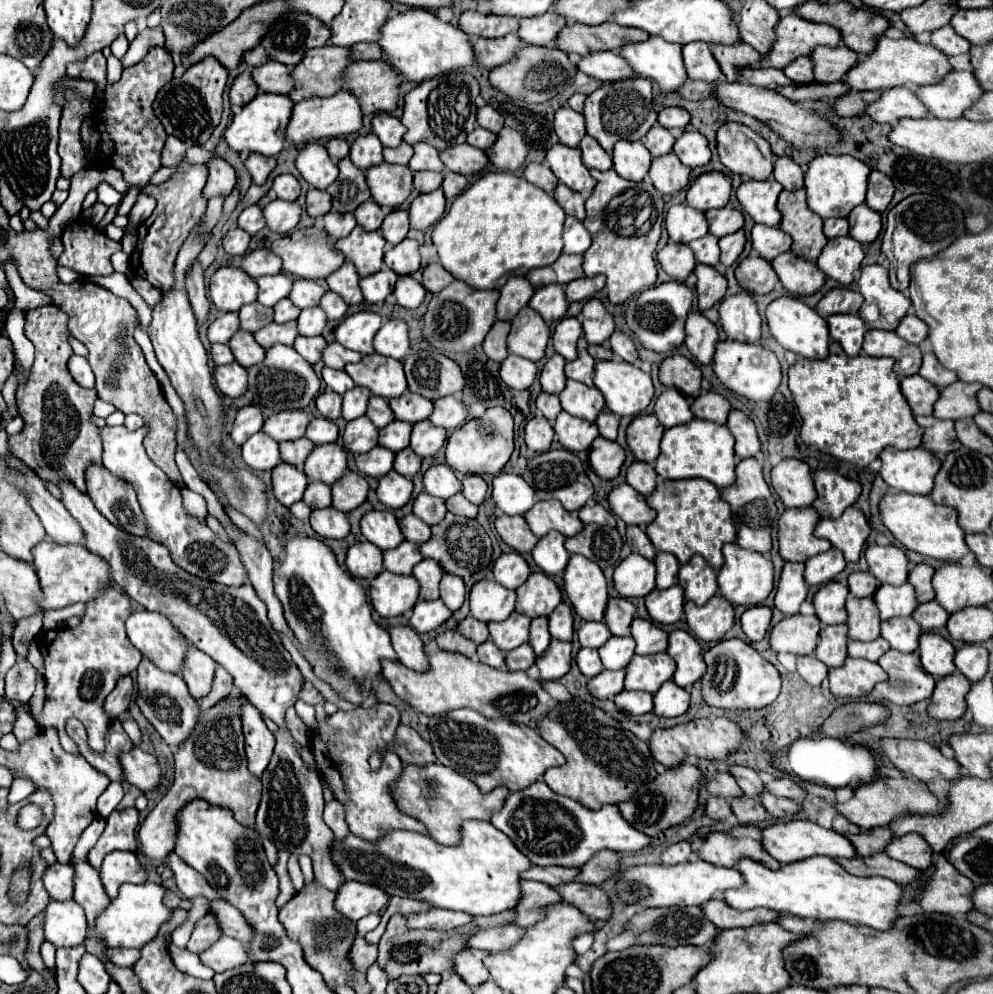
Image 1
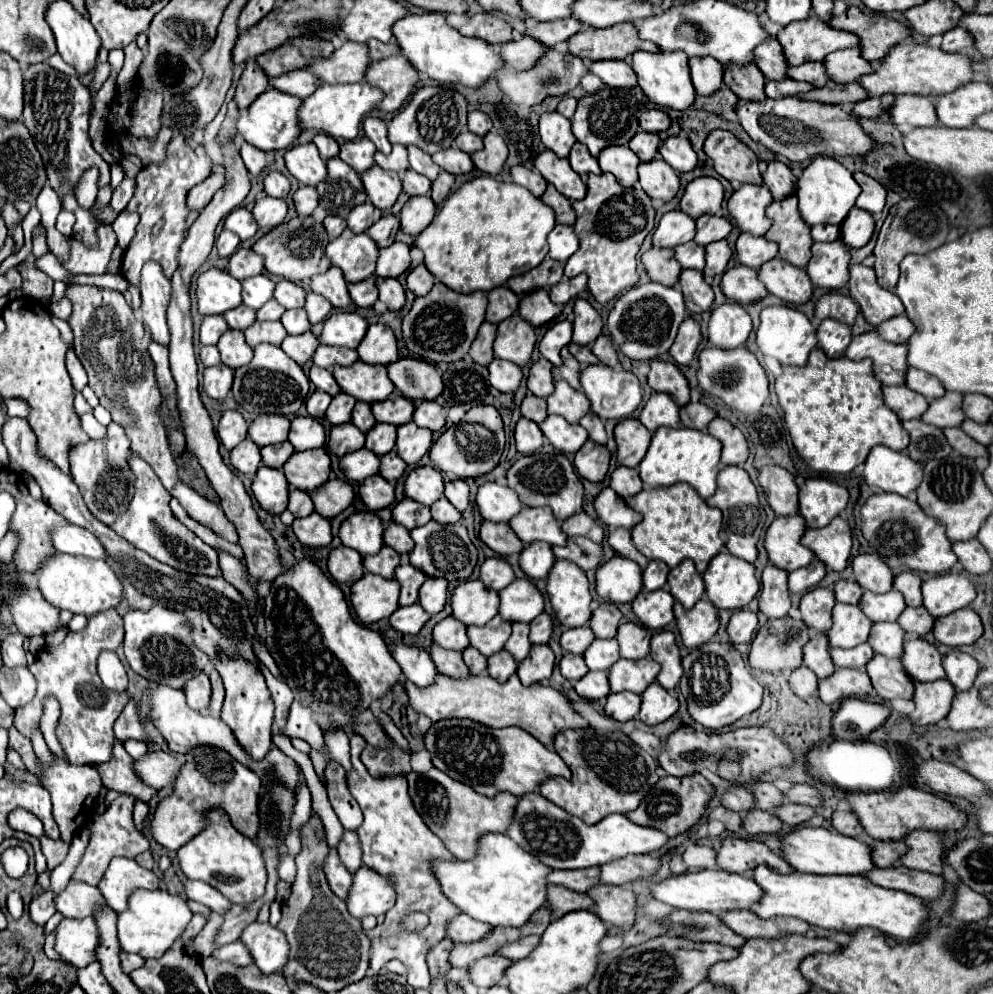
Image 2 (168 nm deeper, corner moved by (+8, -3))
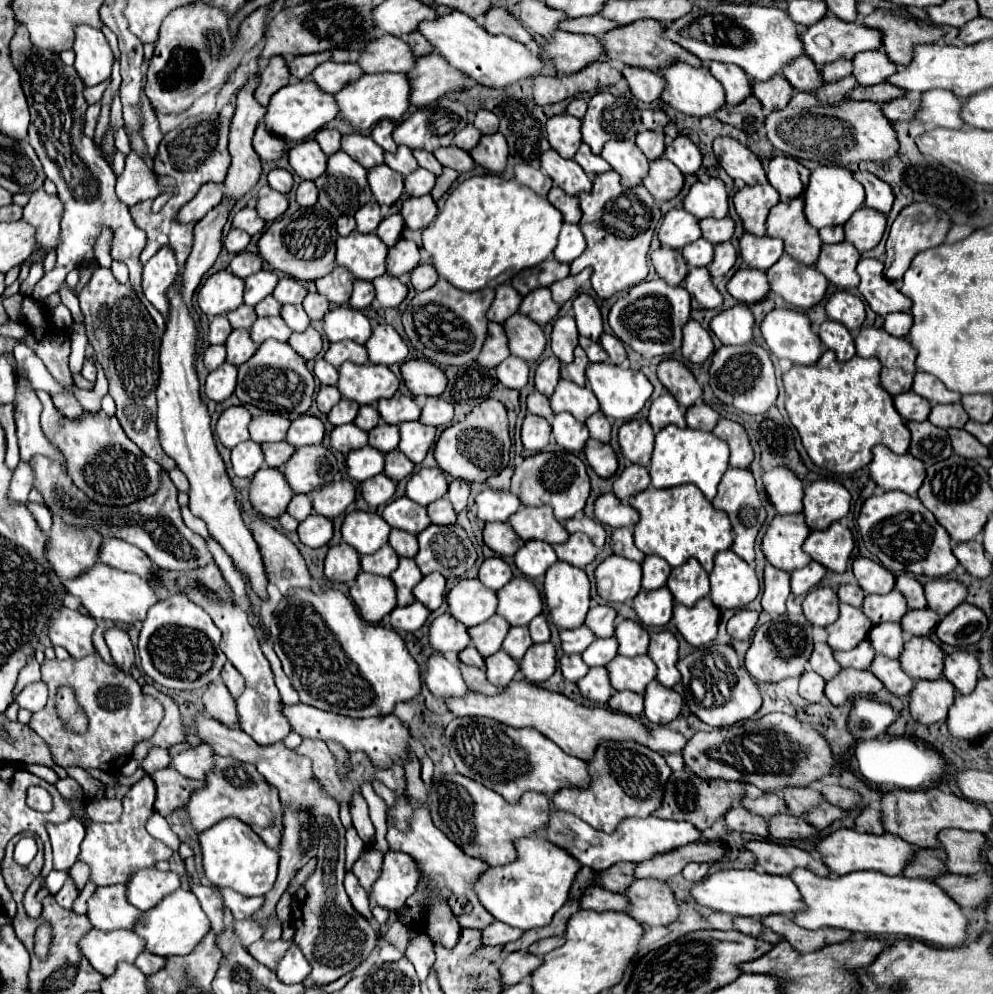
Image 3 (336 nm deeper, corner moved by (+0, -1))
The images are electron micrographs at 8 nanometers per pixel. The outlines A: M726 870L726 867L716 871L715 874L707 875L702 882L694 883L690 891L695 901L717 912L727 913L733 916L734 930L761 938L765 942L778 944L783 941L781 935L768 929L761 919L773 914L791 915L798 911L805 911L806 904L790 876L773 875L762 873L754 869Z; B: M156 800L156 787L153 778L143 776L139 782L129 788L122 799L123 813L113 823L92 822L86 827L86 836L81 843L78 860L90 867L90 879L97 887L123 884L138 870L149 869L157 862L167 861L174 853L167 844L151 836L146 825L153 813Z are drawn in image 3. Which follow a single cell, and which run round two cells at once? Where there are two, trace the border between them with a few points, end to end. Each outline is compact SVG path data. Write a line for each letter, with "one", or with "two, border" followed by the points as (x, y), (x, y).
A: two, border (733, 917), (740, 915), (760, 919)
B: one

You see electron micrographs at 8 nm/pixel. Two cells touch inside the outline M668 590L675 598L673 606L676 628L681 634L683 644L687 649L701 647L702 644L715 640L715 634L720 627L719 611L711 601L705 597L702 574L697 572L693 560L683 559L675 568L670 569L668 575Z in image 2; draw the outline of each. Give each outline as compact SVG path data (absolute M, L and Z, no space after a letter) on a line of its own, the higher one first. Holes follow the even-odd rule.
M683 559L675 568L670 569L667 588L675 601L679 601L686 609L693 608L705 596L702 574L697 572L690 559Z
M705 596L688 609L675 601L673 613L677 621L676 628L687 649L695 649L715 640L714 635L720 627L719 611Z

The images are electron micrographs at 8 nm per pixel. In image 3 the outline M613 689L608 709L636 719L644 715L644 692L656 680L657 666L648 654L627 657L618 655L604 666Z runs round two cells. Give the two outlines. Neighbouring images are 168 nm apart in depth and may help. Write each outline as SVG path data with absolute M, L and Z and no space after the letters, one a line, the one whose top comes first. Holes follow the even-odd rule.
M648 654L633 657L618 655L604 668L614 691L629 690L644 695L647 685L657 677L657 666Z
M629 690L612 691L612 696L608 701L608 709L636 719L643 718L644 715L644 695L636 694Z

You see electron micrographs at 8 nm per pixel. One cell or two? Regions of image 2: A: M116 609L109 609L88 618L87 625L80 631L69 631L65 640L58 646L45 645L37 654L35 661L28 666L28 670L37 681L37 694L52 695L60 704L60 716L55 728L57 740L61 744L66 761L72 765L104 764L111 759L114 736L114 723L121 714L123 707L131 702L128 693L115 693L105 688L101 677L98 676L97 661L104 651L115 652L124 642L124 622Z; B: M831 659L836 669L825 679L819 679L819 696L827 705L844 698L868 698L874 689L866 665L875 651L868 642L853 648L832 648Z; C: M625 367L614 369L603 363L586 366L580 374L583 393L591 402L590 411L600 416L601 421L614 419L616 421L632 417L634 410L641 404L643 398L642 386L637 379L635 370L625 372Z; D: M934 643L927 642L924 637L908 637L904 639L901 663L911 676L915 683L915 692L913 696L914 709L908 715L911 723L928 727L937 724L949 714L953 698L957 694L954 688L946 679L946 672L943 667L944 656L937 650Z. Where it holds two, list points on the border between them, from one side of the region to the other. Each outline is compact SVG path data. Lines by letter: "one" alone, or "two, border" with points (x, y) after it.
A: one
B: two, border (836, 667), (850, 667), (864, 668)
C: one
D: two, border (945, 679), (917, 681), (915, 683)

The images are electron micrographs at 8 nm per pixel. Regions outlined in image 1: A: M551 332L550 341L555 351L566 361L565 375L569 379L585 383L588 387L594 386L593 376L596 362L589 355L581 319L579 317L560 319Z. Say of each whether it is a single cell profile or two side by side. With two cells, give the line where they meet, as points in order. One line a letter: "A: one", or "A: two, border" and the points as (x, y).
A: two, border (582, 334), (576, 341), (575, 358), (566, 362)

